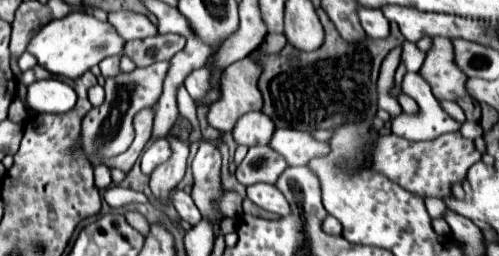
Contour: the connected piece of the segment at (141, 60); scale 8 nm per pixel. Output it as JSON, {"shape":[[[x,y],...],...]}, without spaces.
{"shape":[[[156,34],[144,40],[132,40],[124,44],[124,56],[128,56],[136,66],[148,66],[158,60],[170,60],[180,48],[184,48],[184,38],[178,34]]]}

